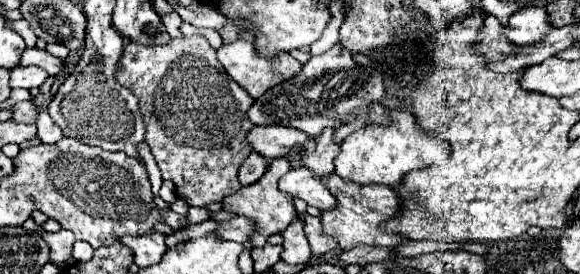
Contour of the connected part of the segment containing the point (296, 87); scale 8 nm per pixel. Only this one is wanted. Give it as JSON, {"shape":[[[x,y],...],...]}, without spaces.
{"shape":[[[336,44],[320,56],[312,56],[294,80],[286,80],[274,86],[274,90],[266,96],[254,100],[248,116],[254,126],[286,124],[314,138],[324,128],[336,128],[346,112],[368,112],[368,106],[372,102],[380,102],[384,96],[386,90],[382,74],[378,70],[358,66],[346,48]]]}

